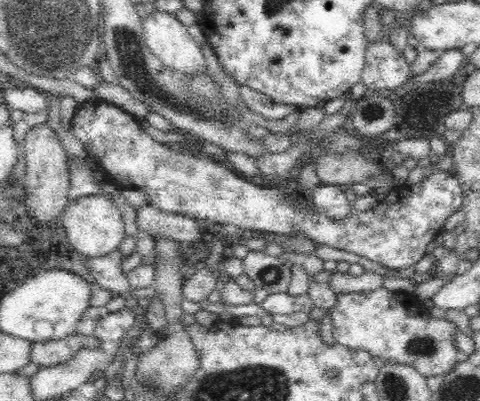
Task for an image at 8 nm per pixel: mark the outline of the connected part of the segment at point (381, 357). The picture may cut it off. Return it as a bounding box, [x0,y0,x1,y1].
[326,288,458,378]

